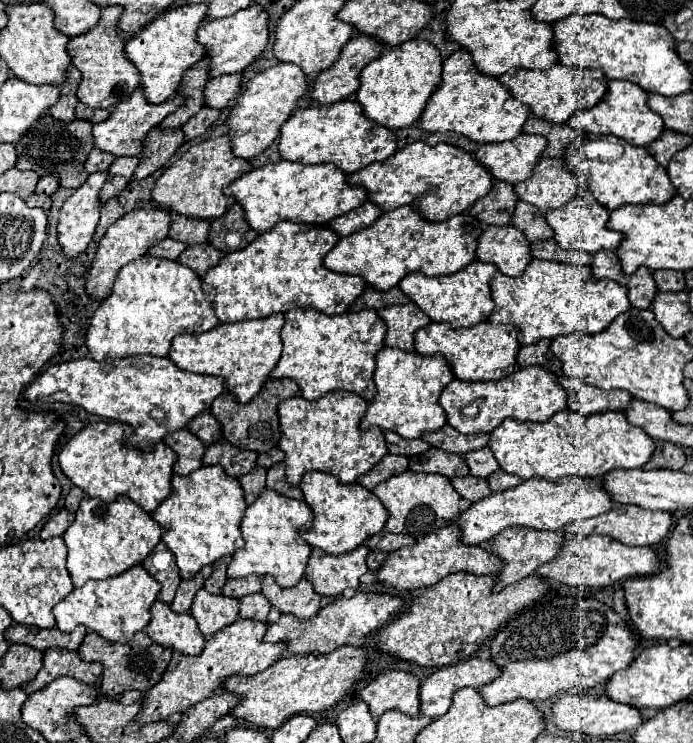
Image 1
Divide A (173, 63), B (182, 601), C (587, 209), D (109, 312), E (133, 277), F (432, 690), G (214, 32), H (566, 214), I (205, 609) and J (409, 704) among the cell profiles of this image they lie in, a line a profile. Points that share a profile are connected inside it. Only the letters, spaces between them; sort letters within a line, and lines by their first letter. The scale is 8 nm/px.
A
B
C H
D E
F
G
I
J

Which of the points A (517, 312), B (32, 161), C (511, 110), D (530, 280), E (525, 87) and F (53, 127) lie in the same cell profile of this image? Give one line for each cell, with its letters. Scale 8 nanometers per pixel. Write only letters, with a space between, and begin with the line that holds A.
A D
B F
C
E

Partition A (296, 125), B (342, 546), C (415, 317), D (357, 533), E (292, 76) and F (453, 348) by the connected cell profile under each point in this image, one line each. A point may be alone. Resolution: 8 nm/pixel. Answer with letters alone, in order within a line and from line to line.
A
B D
C
E
F

